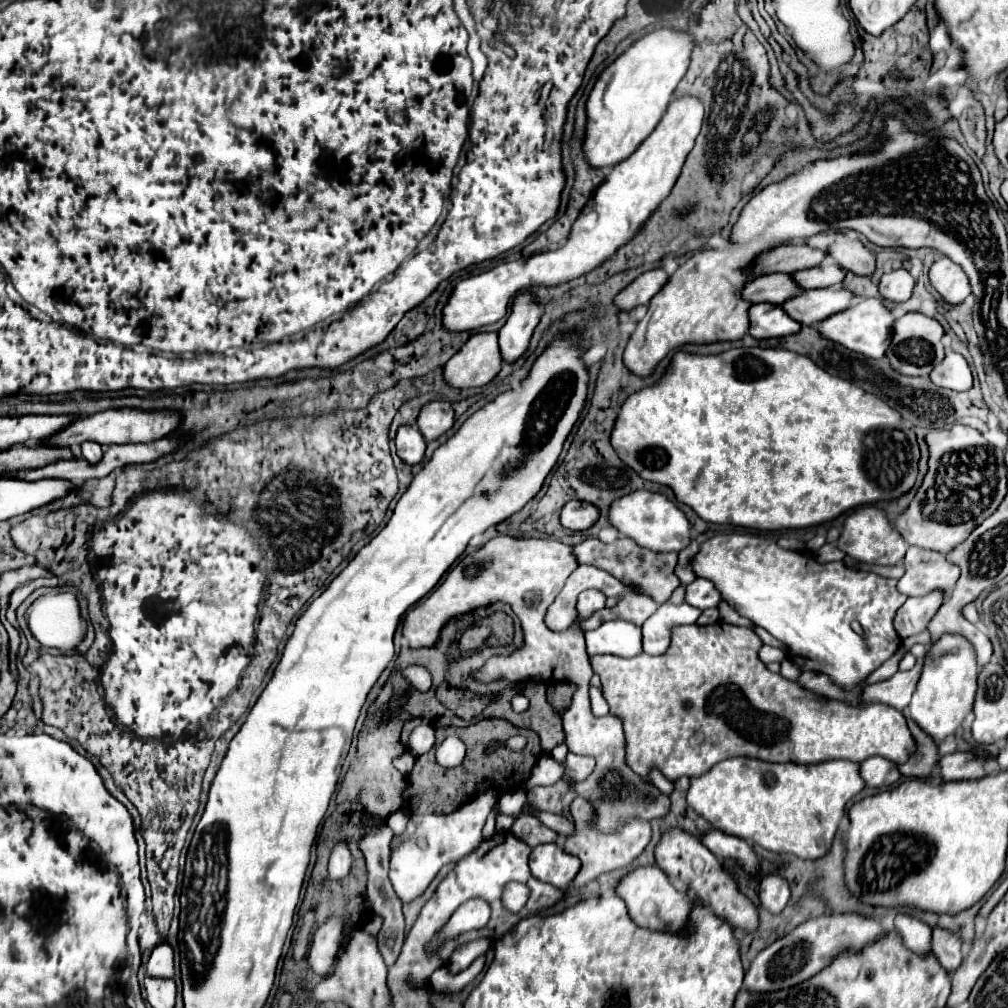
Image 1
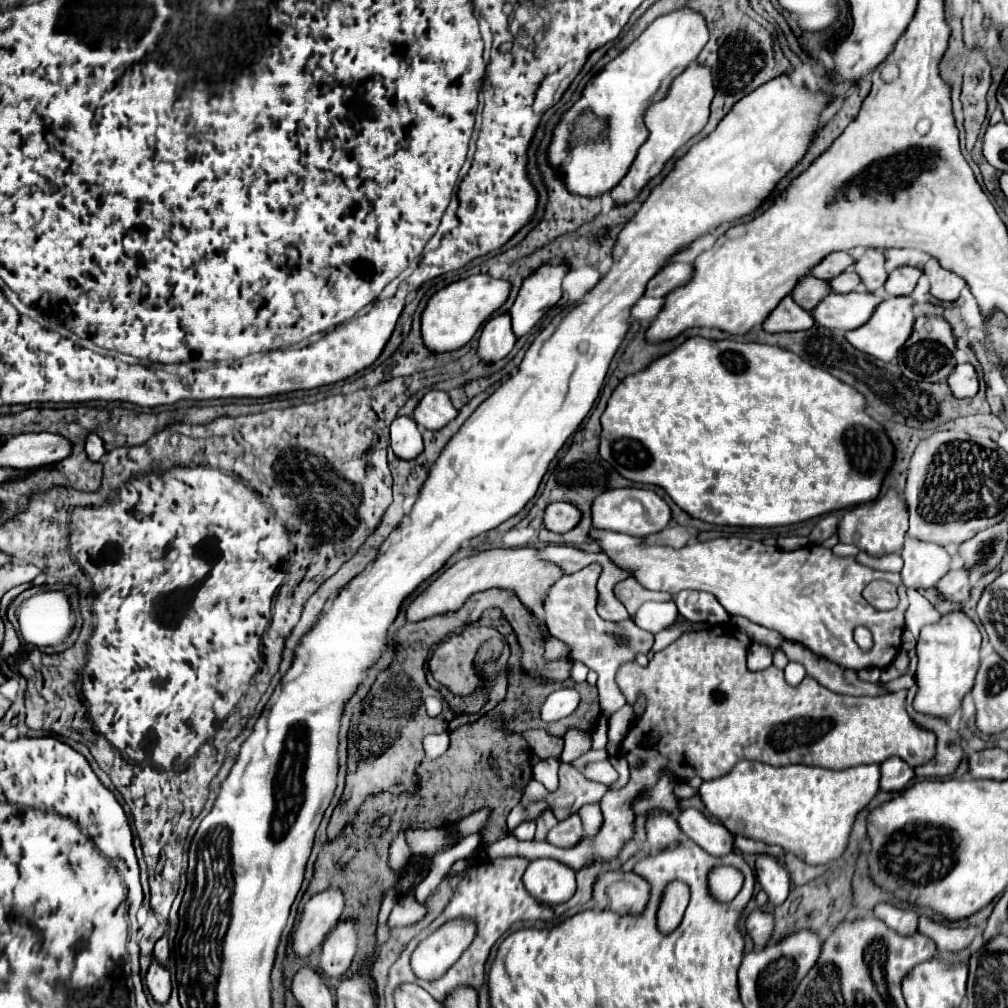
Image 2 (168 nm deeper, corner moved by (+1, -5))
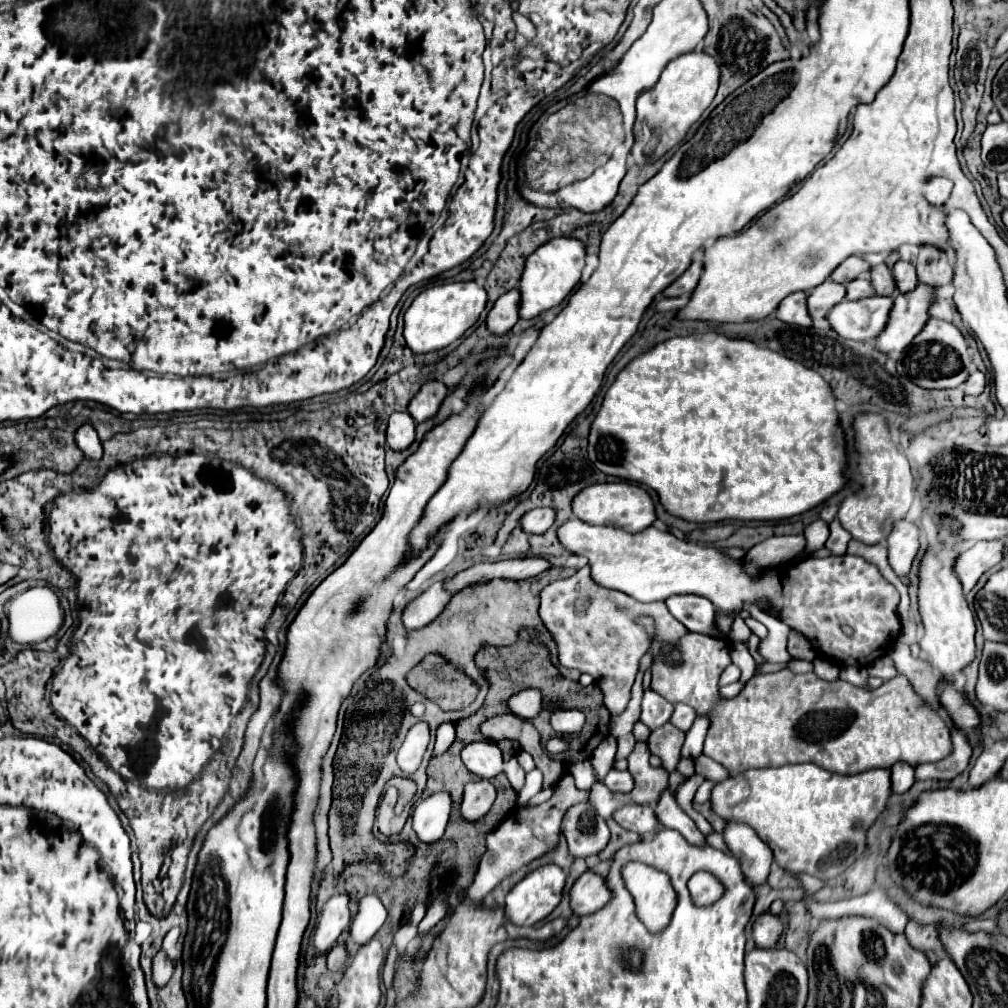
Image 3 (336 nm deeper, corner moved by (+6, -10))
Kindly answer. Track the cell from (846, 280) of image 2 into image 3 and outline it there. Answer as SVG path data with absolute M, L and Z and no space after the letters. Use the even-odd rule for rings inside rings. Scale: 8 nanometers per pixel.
M858 277L858 279L850 281L846 289L848 289L846 299L850 299L850 301L858 301L858 299L866 299L866 297L874 295L874 287L868 277Z

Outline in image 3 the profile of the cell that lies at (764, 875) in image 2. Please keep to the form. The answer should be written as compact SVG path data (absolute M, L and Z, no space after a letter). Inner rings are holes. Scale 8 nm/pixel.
M730 821L724 827L724 843L740 861L742 873L752 885L766 883L774 857L770 847L756 835L752 827L746 823Z

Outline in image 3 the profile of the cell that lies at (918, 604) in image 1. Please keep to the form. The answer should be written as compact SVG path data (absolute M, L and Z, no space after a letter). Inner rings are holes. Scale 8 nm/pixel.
M980 541L972 549L964 551L954 565L962 581L964 593L968 593L978 583L982 573L986 573L998 563L1002 563L1002 543L1000 541Z

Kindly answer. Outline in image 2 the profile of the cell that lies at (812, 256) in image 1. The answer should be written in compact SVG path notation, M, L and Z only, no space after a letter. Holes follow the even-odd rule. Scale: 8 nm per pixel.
M847 252L827 254L827 258L823 258L823 262L819 262L819 266L815 266L815 270L811 270L811 276L831 280L837 274L841 274L843 270L847 270L851 264L853 264L853 258Z

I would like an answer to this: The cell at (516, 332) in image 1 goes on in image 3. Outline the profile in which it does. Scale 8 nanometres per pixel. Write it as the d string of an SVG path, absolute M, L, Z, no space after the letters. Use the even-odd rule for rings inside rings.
M558 237L550 239L550 243L544 243L526 259L526 269L520 279L520 317L522 319L532 319L540 315L542 311L560 305L562 299L578 285L582 269L584 269L584 257L586 257L586 247L580 239L574 237Z

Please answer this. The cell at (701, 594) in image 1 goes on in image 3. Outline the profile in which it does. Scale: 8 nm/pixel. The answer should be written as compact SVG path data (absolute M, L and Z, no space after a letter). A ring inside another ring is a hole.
M672 595L664 603L668 611L686 625L688 631L710 635L716 639L728 639L728 635L716 627L714 605L708 599L702 599L700 595Z

